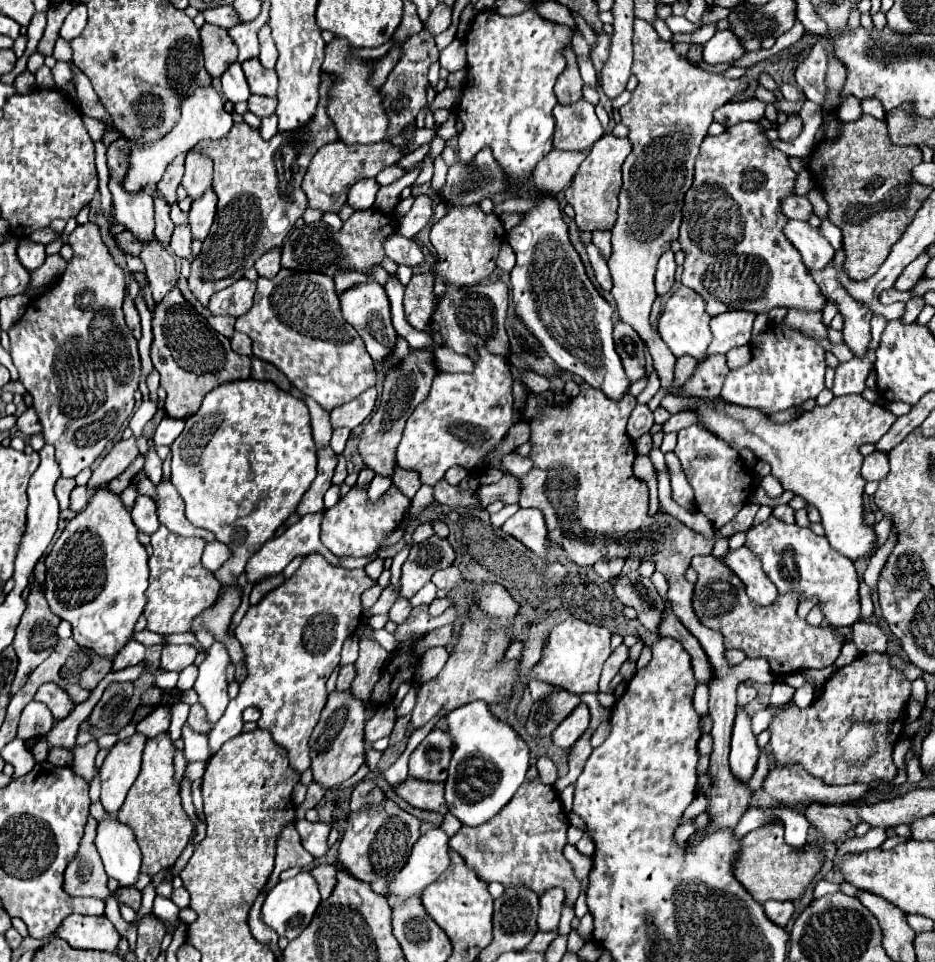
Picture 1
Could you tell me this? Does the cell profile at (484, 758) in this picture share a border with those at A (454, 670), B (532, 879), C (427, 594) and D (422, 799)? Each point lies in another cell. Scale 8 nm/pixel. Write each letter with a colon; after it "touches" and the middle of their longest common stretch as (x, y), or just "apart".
A: touches (468, 703)
B: touches (503, 806)
C: apart
D: touches (445, 798)

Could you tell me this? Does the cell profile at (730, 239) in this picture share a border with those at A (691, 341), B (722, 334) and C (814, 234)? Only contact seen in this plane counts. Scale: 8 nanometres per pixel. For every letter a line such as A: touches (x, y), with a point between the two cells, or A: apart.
A: touches (702, 300)
B: touches (734, 309)
C: touches (794, 247)

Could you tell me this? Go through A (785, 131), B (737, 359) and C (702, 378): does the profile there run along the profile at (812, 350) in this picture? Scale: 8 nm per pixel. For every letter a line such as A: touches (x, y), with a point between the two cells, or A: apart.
A: apart
B: touches (747, 362)
C: touches (722, 383)

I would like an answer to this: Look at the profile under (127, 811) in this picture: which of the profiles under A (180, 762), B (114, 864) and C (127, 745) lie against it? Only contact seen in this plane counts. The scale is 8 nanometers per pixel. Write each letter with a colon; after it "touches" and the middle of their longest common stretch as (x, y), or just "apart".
A: touches (174, 769)
B: touches (135, 839)
C: touches (135, 778)

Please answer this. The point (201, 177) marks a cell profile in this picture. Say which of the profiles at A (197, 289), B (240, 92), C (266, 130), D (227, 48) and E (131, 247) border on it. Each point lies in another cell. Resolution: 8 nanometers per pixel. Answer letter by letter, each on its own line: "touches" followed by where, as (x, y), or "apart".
A: touches (212, 163)
B: apart
C: apart
D: apart
E: apart

